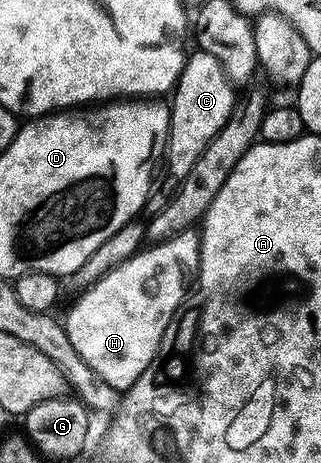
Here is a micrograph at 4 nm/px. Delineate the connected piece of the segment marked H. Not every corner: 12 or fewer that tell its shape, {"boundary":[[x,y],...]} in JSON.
{"boundary":[[189,230],[136,252],[79,293],[74,350],[127,390],[184,303]]}

